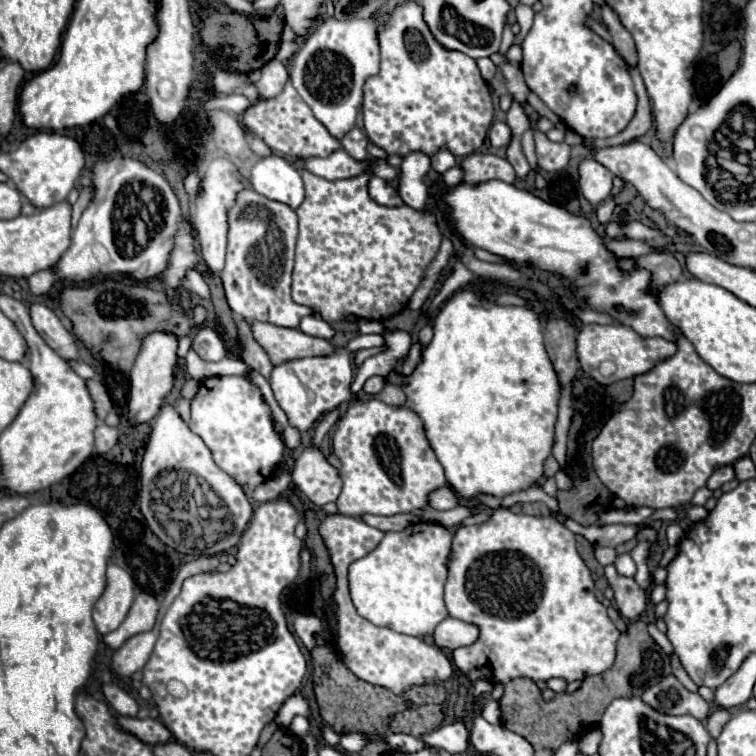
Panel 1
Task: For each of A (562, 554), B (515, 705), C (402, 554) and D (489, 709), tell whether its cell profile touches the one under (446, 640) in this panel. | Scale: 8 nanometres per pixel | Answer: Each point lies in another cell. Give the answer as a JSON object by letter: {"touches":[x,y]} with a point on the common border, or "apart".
{"A":{"touches":[466,623]},"B":"apart","C":{"touches":[438,623]},"D":"apart"}

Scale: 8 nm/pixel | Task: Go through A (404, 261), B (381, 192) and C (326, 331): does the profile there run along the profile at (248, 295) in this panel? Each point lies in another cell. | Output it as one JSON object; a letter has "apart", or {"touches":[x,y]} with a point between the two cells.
{"A":{"touches":[293,267]},"B":"apart","C":{"touches":[302,318]}}

